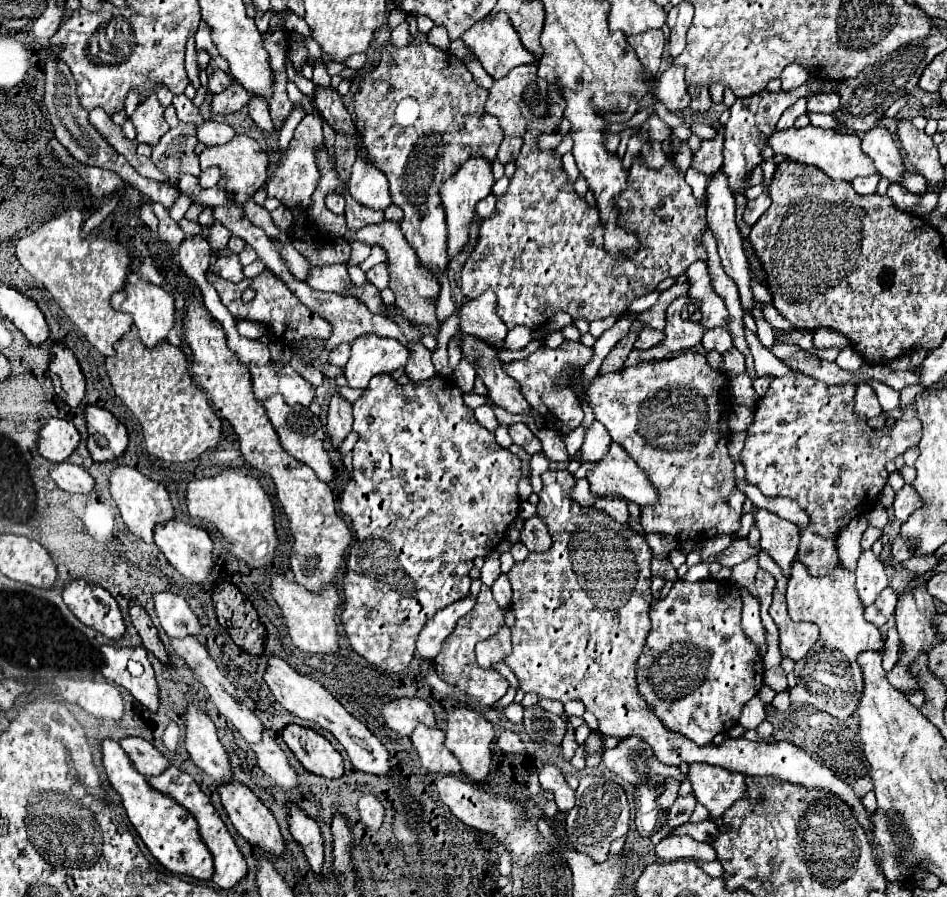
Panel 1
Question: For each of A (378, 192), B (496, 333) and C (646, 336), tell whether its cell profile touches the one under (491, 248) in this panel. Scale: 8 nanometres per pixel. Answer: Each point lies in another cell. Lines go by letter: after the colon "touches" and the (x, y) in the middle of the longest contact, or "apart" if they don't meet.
A: apart
B: touches (497, 305)
C: apart

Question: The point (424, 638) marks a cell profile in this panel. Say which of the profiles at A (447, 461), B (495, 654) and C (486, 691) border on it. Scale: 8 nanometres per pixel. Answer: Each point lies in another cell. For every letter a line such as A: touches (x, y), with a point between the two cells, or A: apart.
A: touches (432, 616)
B: apart
C: touches (454, 628)

